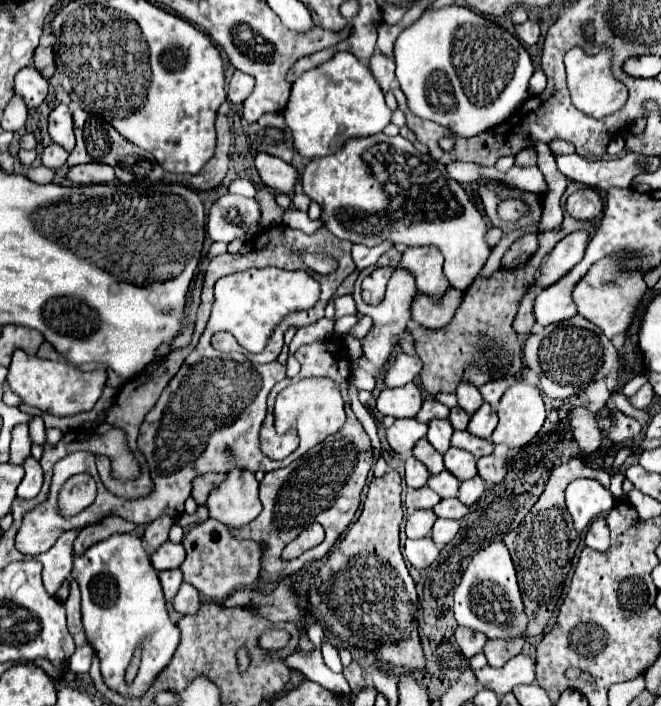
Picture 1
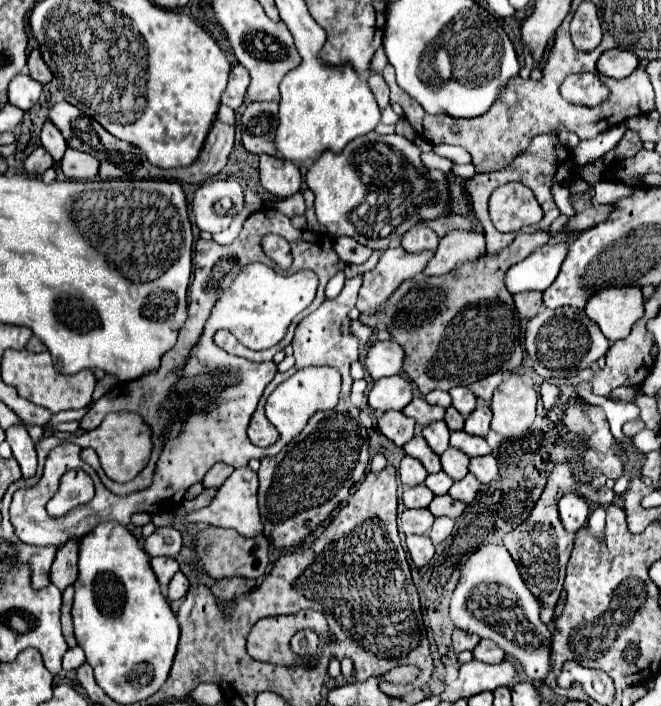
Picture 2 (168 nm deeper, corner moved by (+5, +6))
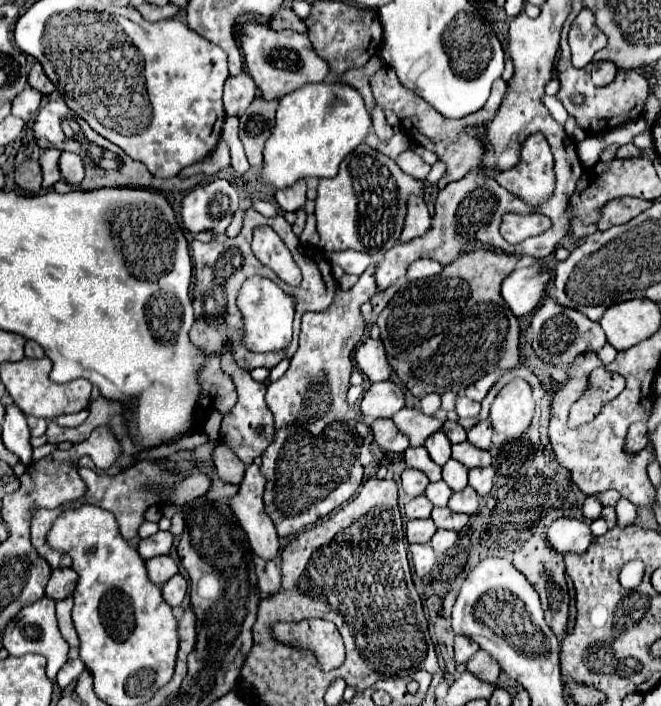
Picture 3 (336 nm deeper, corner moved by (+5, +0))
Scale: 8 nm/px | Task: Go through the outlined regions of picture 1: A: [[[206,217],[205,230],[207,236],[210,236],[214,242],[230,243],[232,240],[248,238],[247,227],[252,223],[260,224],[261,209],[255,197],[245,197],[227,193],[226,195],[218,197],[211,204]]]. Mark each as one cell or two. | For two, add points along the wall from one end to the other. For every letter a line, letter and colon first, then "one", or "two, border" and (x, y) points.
A: one

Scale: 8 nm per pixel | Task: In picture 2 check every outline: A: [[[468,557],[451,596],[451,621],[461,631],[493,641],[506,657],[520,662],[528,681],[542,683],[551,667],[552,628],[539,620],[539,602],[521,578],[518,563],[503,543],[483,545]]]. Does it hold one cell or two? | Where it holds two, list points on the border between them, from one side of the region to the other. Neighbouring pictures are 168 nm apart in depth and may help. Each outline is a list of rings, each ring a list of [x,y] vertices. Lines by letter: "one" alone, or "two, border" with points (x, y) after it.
A: one

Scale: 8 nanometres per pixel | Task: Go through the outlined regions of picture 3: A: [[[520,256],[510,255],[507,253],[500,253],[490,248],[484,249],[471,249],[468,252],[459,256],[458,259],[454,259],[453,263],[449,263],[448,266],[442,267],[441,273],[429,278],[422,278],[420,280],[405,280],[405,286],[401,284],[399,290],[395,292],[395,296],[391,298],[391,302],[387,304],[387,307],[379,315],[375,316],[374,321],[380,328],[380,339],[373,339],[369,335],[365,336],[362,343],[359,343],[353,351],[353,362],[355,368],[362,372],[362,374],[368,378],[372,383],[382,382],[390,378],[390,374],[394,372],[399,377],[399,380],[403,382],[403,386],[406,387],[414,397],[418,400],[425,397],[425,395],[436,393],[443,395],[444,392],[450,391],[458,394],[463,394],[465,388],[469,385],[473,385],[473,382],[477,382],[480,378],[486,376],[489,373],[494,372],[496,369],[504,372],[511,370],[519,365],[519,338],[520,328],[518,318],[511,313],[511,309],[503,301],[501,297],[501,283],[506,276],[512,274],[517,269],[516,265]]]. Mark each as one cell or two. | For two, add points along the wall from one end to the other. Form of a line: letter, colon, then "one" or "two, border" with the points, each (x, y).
A: two, border (380, 339), (385, 357), (392, 371)

